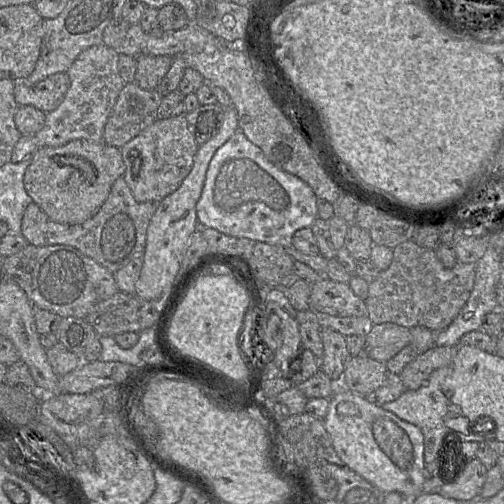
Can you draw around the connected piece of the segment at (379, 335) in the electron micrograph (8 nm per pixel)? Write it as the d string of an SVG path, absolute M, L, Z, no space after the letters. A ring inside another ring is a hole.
M391 323L373 324L365 336L365 354L386 363L404 347L411 344L410 328Z

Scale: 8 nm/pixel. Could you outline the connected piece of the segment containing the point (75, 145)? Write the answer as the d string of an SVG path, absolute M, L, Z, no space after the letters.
M73 140L60 147L38 148L26 169L24 186L33 203L54 222L82 224L93 217L107 199L113 183L124 176L120 148L88 140Z

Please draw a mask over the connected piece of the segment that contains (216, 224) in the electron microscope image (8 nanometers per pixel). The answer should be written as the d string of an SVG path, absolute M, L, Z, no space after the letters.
M238 130L212 157L200 199L196 204L198 222L236 239L248 238L283 247L292 246L294 233L311 228L318 217L318 198L313 189L299 177L285 172L270 162L262 150Z

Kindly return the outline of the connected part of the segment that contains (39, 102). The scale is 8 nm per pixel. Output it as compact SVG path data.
M58 73L36 84L14 81L14 98L18 106L33 106L44 113L55 110L70 86L67 73Z

